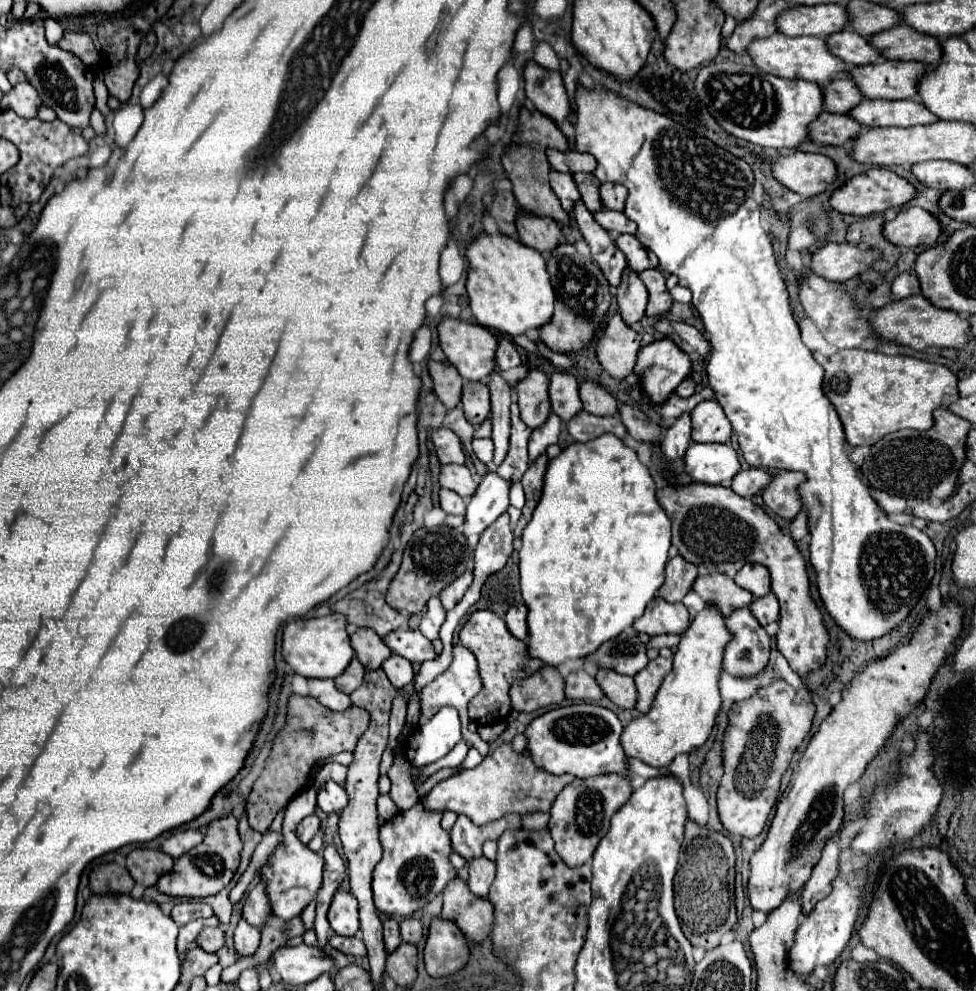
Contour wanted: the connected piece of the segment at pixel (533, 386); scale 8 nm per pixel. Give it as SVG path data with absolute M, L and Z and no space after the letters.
M530 369L528 375L516 383L514 389L518 391L520 419L532 429L540 427L550 413L548 377L540 369Z

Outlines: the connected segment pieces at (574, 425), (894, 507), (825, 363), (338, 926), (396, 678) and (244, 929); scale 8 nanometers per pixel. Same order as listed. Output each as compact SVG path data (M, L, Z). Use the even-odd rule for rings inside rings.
M578 411L578 415L574 415L574 419L564 421L564 425L568 427L568 433L576 439L576 441L590 441L602 433L614 433L616 437L624 437L626 429L620 421L618 415L590 415L588 411Z
M872 491L874 501L886 511L886 513L902 513L906 509L906 501L896 495L886 495L882 491Z
M840 349L832 357L814 353L816 361L824 367L822 391L836 407L838 417L844 427L846 441L850 445L874 445L884 435L900 429L918 429L926 431L934 425L932 411L940 407L944 393L958 393L958 377L944 365L922 361L908 355L884 355L880 351L862 351L862 349Z
M336 891L328 909L328 921L334 933L354 935L358 931L358 903L352 893Z
M390 655L390 659L386 659L382 663L382 669L386 671L390 683L396 687L396 689L402 689L404 685L412 683L414 679L414 673L412 673L412 663L408 659L402 659L400 655Z
M240 919L240 923L234 929L234 947L240 955L254 955L260 943L260 929L250 927L246 919Z

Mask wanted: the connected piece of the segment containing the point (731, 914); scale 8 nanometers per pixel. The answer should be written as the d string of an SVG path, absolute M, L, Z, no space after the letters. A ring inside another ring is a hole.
M692 821L686 823L686 839L680 851L680 865L674 879L674 905L682 931L694 947L718 947L722 937L736 925L734 863L734 847L726 835L706 831Z

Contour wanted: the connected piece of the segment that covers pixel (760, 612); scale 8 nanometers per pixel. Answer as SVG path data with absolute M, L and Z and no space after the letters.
M768 593L764 597L758 597L752 605L750 605L752 615L758 619L758 623L762 627L766 627L772 621L778 621L780 617L780 607L778 607L778 599L774 593Z

